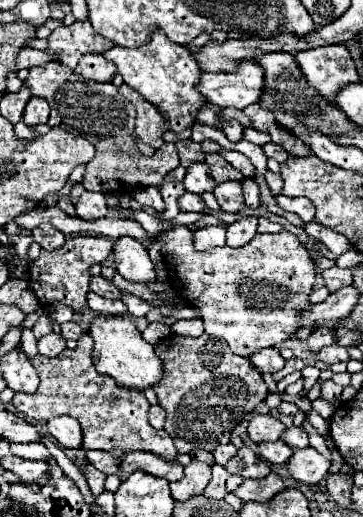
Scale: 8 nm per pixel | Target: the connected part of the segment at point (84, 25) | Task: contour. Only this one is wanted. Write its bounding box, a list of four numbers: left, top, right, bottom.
[46,21,114,69]

